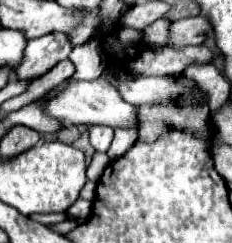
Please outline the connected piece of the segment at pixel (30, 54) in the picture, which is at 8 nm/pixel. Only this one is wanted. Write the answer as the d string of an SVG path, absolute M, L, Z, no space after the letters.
M51 33L39 39L31 39L25 47L25 57L21 57L21 65L17 65L19 81L33 81L51 71L59 61L67 59L73 45L67 41L63 33Z

